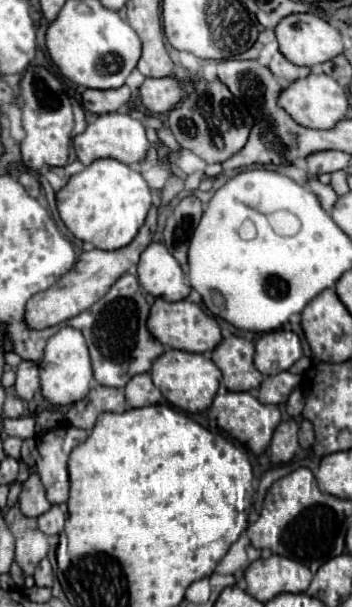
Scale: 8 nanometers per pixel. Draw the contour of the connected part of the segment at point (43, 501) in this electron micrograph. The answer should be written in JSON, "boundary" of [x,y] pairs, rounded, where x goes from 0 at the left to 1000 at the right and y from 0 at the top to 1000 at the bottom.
{"boundary":[[[88,779],[77,796],[65,799],[60,819],[54,819],[54,835],[77,852],[111,852],[128,842],[139,842],[145,829],[128,819],[128,802],[116,799],[116,789],[105,779]]]}

